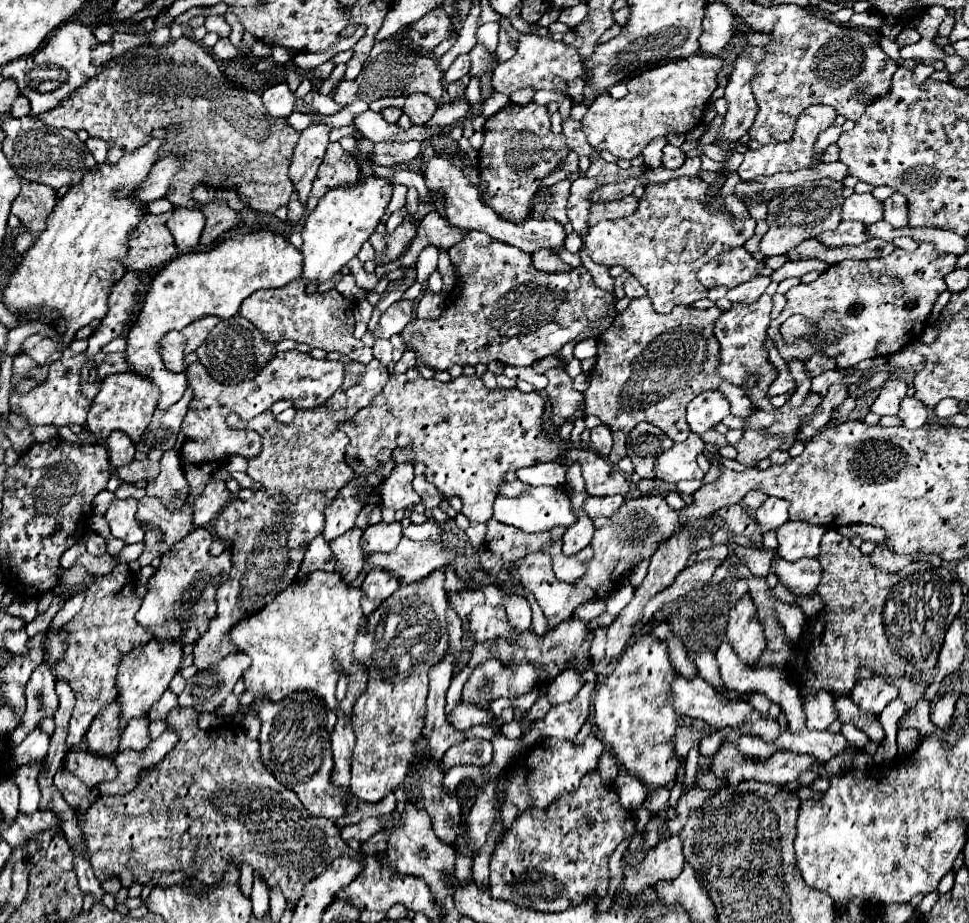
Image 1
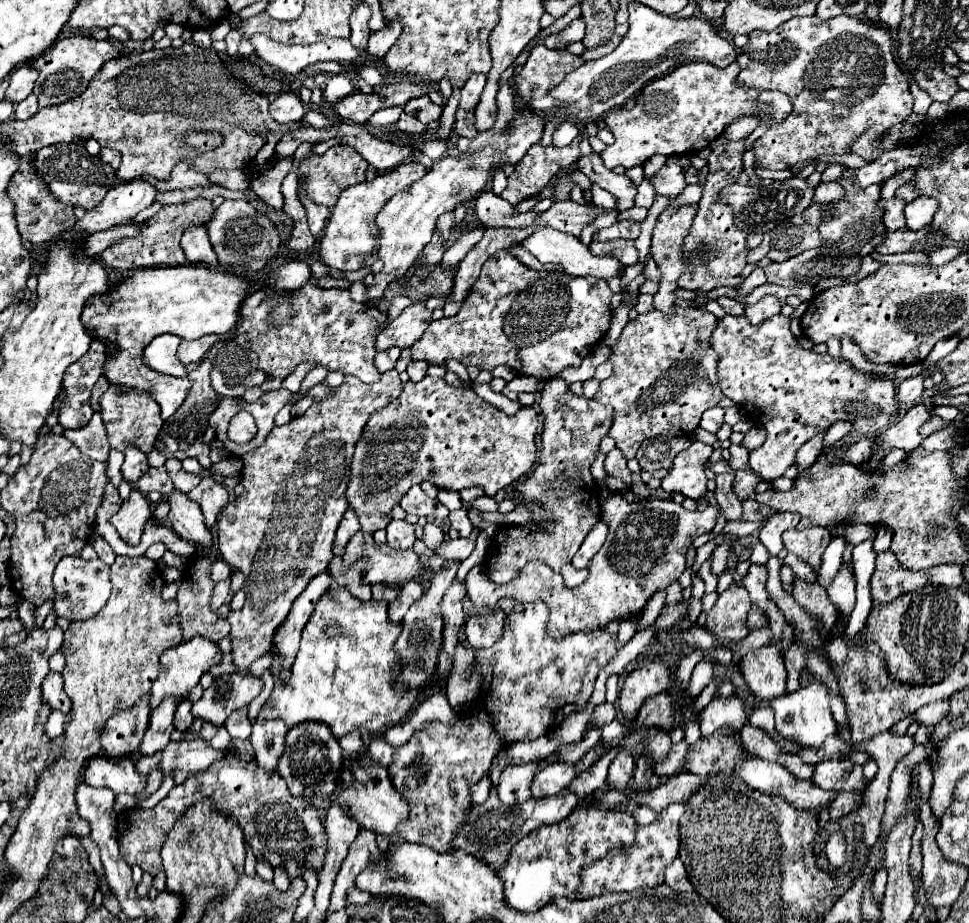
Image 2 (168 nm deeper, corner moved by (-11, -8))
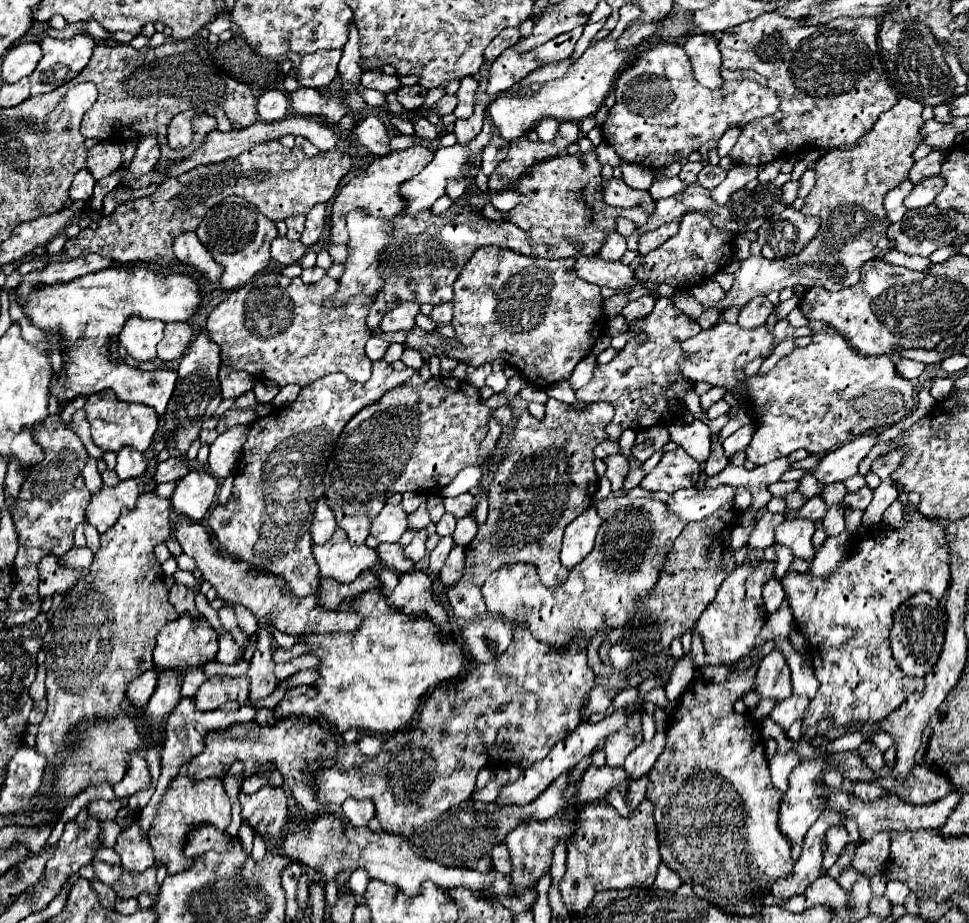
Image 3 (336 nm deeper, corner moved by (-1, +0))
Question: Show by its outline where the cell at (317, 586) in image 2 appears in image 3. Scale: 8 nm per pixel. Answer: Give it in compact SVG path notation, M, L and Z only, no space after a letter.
M260 629L258 631L258 645L256 645L256 653L250 661L250 669L246 673L246 677L250 679L250 701L258 701L268 697L276 685L278 679L274 677L274 661L272 661L272 635L268 629Z

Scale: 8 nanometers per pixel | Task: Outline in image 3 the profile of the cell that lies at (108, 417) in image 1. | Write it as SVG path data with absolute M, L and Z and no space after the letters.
M110 389L90 395L86 399L84 411L86 411L86 419L90 423L94 443L100 449L112 451L112 453L118 453L122 447L132 447L132 449L144 453L150 447L154 433L158 429L158 415L154 409L150 409L148 405L142 405L142 403L122 403L114 397L114 393Z

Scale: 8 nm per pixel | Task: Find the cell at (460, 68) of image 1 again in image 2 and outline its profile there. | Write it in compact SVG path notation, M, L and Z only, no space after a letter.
M472 73L472 77L468 77L468 81L462 87L462 99L460 99L460 107L462 109L472 109L478 105L482 89L486 85L486 75L484 73Z

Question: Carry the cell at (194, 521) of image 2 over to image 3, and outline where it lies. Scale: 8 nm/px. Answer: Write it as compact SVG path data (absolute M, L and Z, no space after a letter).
M178 517L176 539L182 545L182 551L188 557L196 559L196 565L202 571L202 579L212 583L218 597L222 597L228 603L244 605L258 619L270 615L270 621L282 633L294 633L294 635L302 635L306 631L308 631L308 635L310 633L330 633L330 631L344 631L344 633L352 631L354 633L354 629L358 629L358 625L362 625L362 617L358 617L358 613L328 611L328 609L320 607L320 599L314 595L302 597L302 599L292 595L290 589L286 589L286 585L284 585L286 581L282 581L282 577L272 577L272 573L258 573L258 569L254 569L254 565L222 555L222 551L216 549L210 533L200 523L194 523L186 517Z

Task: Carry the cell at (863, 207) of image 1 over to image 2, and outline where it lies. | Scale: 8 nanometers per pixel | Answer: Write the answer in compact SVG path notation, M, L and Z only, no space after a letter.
M880 199L878 201L880 209L884 211L884 227L886 231L896 231L896 229L902 229L904 227L904 201L902 199L890 199L890 201L884 201Z

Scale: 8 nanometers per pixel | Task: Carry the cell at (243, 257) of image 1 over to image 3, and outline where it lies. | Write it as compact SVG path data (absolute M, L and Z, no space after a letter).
M118 265L72 279L68 283L32 285L32 293L22 307L34 327L42 329L48 337L60 335L64 339L64 369L58 375L52 375L52 397L70 403L76 397L88 397L102 389L112 389L118 401L144 403L148 407L154 407L156 413L164 413L176 387L176 371L140 371L126 365L124 361L114 361L108 345L132 315L144 319L160 319L164 323L190 319L200 307L200 293L196 281L188 275L158 273L140 265Z

